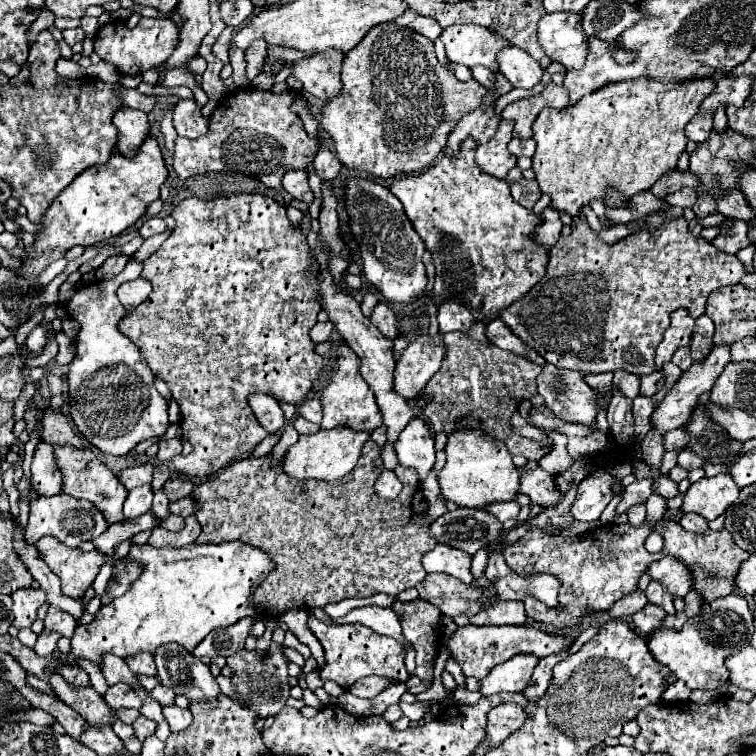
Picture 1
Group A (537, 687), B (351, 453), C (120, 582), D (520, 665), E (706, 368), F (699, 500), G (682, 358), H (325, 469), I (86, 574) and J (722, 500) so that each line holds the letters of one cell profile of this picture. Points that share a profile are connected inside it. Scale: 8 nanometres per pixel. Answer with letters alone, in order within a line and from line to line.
A
B H
C
D
E
F J
G
I

